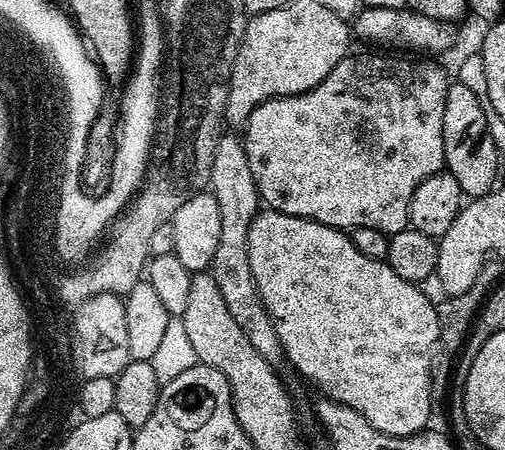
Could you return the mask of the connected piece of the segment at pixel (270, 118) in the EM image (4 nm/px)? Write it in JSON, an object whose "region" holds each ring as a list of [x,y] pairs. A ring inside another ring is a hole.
{"region":[[[379,53],[383,55],[355,55],[348,54],[341,60],[313,89],[309,89],[300,95],[286,95],[280,99],[270,99],[248,117],[241,131],[243,148],[249,157],[249,170],[253,173],[253,181],[259,190],[259,198],[270,210],[280,211],[293,217],[305,217],[317,221],[326,227],[338,227],[340,229],[377,229],[382,235],[393,236],[398,231],[409,227],[407,214],[413,193],[421,181],[425,181],[431,175],[437,175],[444,170],[443,162],[443,118],[445,117],[445,97],[449,86],[449,78],[435,63],[422,63],[419,57],[403,57],[407,59],[394,59],[391,53]]]}

